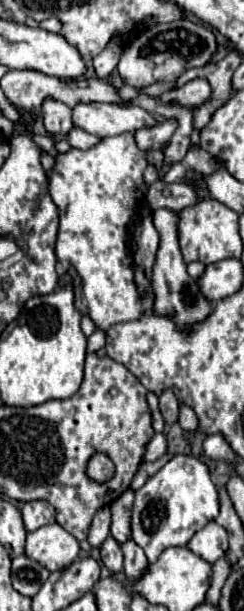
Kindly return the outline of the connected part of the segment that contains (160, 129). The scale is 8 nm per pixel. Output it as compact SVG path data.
M167 119L163 123L155 123L153 127L143 127L135 131L135 143L141 151L149 151L149 149L161 149L171 135L177 129L177 121L175 119Z

